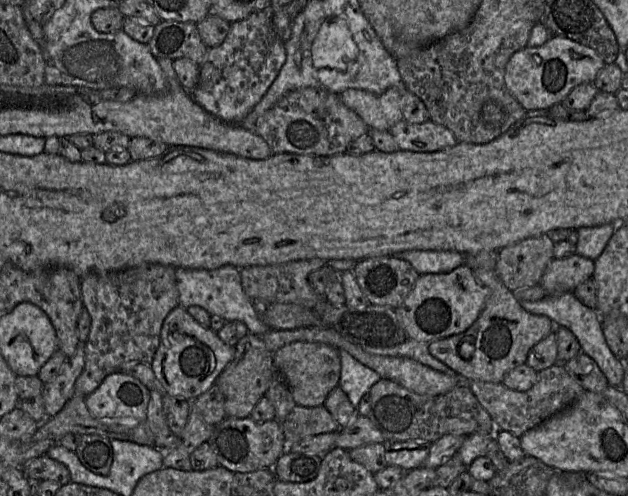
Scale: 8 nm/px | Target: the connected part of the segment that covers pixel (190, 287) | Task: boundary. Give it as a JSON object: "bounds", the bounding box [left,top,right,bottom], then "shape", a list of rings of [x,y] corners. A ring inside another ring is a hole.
{"bounds":[175,265,269,336],"shape":[[[232,265],[213,270],[176,268],[175,278],[180,307],[187,309],[197,305],[211,316],[218,315],[226,322],[241,321],[246,325],[248,332],[256,336],[262,336],[269,330],[256,312],[253,301],[243,291],[239,268]]]}

